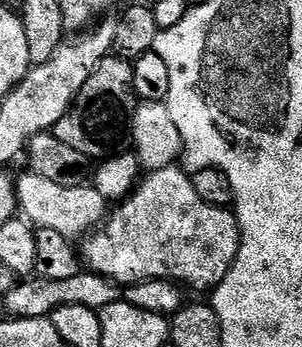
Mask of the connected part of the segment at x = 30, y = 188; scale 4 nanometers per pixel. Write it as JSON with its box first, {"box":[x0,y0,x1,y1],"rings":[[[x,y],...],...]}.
{"box":[16,172,108,240],"rings":[[[29,172],[23,174],[23,178],[19,177],[16,182],[18,205],[21,213],[38,230],[52,228],[63,234],[65,238],[78,240],[87,232],[95,229],[107,217],[108,202],[102,198],[93,185],[65,186],[56,184],[53,180],[44,180],[44,176],[36,176]]]}

